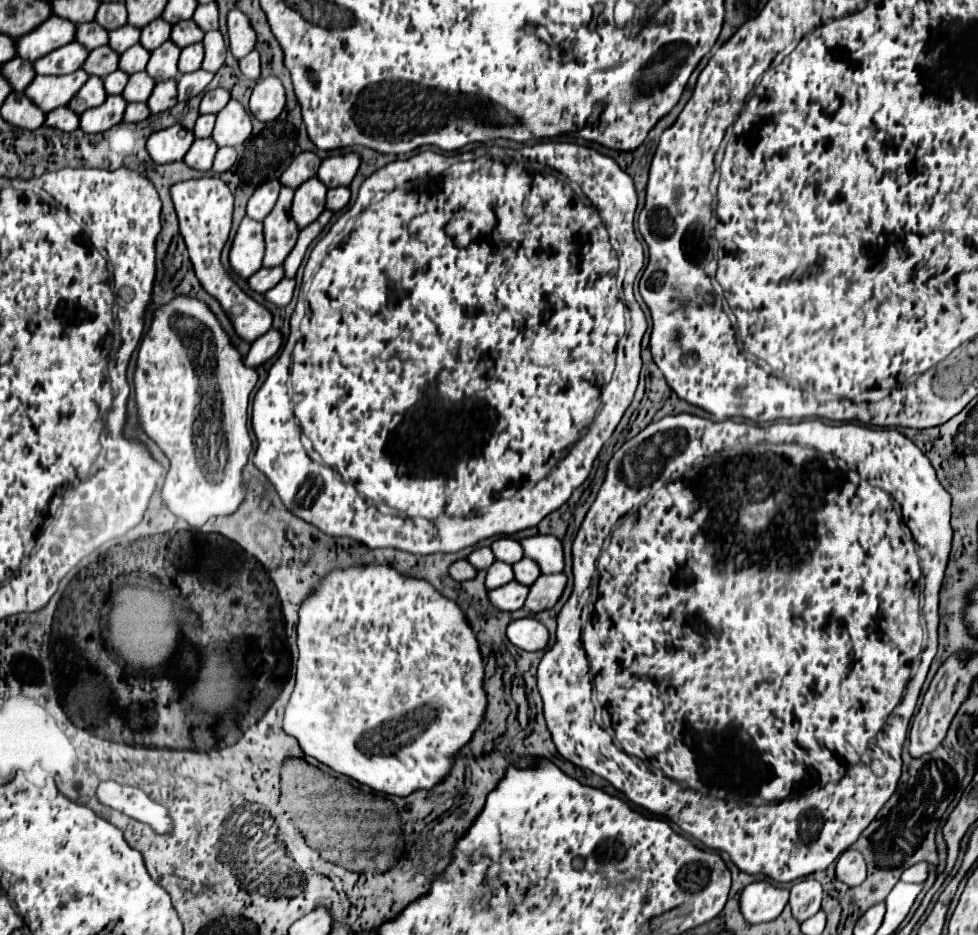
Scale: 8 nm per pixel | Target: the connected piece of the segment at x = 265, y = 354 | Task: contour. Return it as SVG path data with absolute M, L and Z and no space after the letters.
M270 329L268 333L264 333L262 337L258 337L252 347L250 347L250 353L246 355L244 363L248 367L258 367L262 363L266 363L268 359L272 359L276 355L276 351L280 349L282 345L282 333L278 329Z

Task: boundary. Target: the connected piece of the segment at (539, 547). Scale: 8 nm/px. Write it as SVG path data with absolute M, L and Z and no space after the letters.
M534 535L520 541L526 557L534 559L542 573L562 573L564 569L564 549L554 535Z

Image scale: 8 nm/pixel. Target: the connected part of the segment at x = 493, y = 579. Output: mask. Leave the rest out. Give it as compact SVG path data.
M496 561L490 569L488 569L488 575L486 575L486 587L488 589L496 589L496 587L502 587L506 583L514 581L514 571L512 571L512 565L504 563L504 561Z

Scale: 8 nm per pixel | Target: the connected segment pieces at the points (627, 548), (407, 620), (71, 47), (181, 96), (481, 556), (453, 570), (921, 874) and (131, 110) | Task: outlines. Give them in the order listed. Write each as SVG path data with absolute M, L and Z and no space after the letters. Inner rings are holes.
M686 413L668 415L650 423L614 453L598 497L586 513L572 543L574 593L558 615L556 645L546 651L540 661L538 689L544 699L548 729L558 753L564 759L600 775L622 791L634 805L670 819L706 847L726 851L740 871L788 883L822 871L836 861L840 853L844 853L860 837L860 833L872 823L882 805L896 791L908 723L938 650L940 585L952 547L950 493L936 479L936 471L928 457L908 437L894 429L870 429L856 423L832 427L822 423L820 431L816 431L816 427L808 431L806 423L794 423L794 433L790 433L792 427L774 425L770 429L778 429L778 443L740 443L740 447L726 449L728 433L722 433L722 429L728 425L734 425L734 421L728 419L714 423ZM596 565L598 585L594 593L592 575ZM596 705L602 711L600 723L596 721ZM868 749L876 751L876 755L870 757L870 763L878 759L884 765L886 773L882 777L874 775L870 765L858 765Z
M388 561L370 563L370 565L358 563L346 569L330 571L300 605L298 649L300 649L300 657L298 657L298 671L296 671L296 687L284 711L286 735L298 741L306 759L316 759L318 763L330 767L332 771L346 775L362 785L368 785L374 791L398 795L398 797L408 797L418 789L430 791L450 775L454 757L460 753L460 749L466 743L470 743L476 727L480 727L480 723L484 721L486 705L488 705L486 691L484 691L484 661L482 661L476 633L472 631L466 615L452 599L440 595L428 581L408 577L400 573L396 567L392 567Z
M74 41L68 43L66 47L60 47L52 53L48 53L44 59L34 61L34 69L38 75L66 75L66 73L74 73L76 69L82 67L84 59L88 57L88 49Z
M194 71L180 75L178 79L178 101L188 101L190 97L196 97L206 89L206 85L214 79L214 73L208 71Z
M482 547L482 549L474 549L474 551L470 553L468 561L470 561L476 569L488 569L488 567L496 561L496 557L494 557L494 553L492 553L490 547Z
M456 561L456 563L450 567L450 575L452 575L456 581L468 581L468 579L476 577L476 569L474 569L468 561Z
M926 861L916 863L902 873L902 881L908 881L908 883L924 883L926 877L928 877L928 863Z
M128 103L126 113L124 113L124 121L138 123L138 121L144 121L148 117L150 117L150 111L148 111L146 103Z

